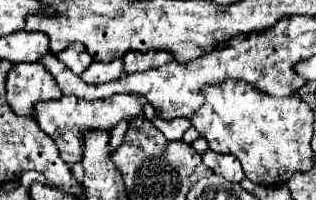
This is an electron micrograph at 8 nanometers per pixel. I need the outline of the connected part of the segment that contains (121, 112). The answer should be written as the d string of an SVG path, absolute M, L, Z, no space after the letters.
M113 94L111 98L101 100L83 100L77 96L61 96L59 100L47 100L35 104L35 120L39 122L41 130L55 140L61 158L67 164L79 162L83 156L83 130L99 128L99 130L113 130L121 118L139 118L143 116L143 106L147 98L139 94Z

